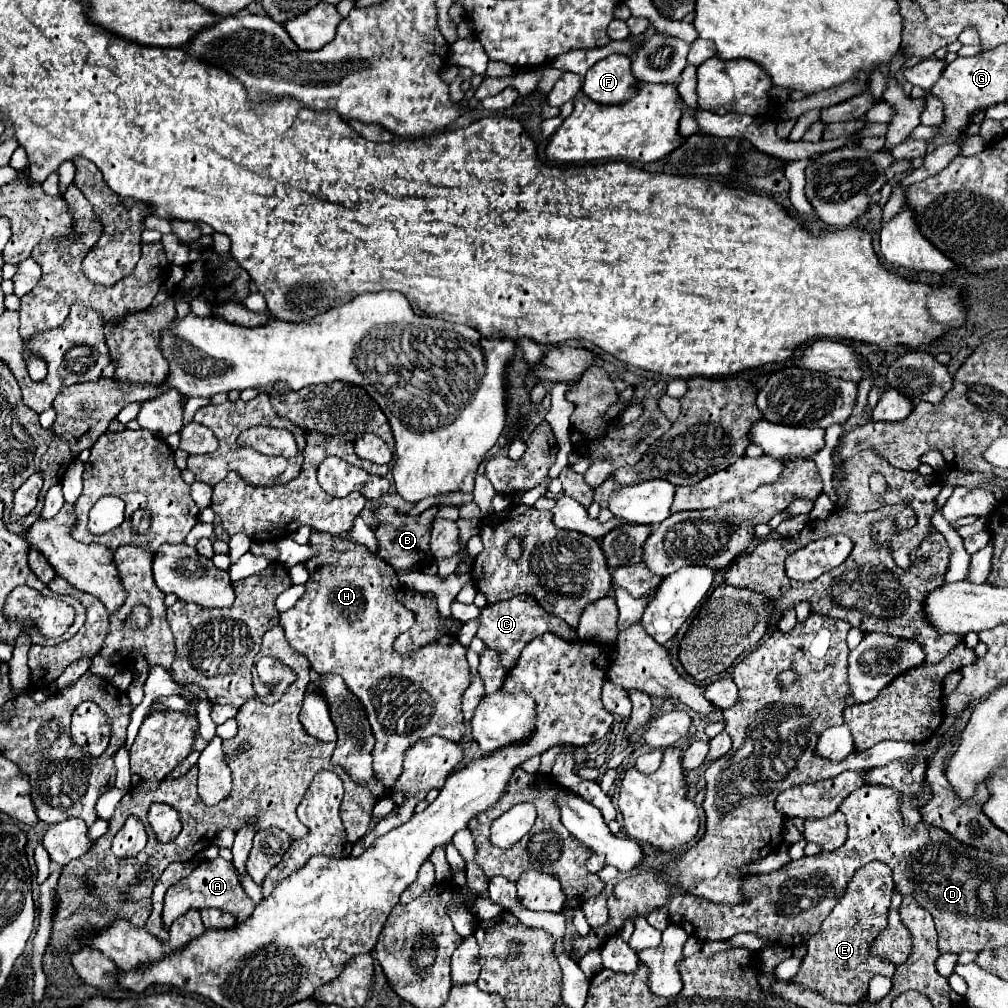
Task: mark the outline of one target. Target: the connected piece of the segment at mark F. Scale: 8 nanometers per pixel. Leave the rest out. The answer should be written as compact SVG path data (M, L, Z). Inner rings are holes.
M610 55L610 57L598 61L584 75L584 81L582 81L584 95L588 95L596 103L624 103L624 101L628 101L636 91L636 89L632 89L636 79L630 71L630 65L632 65L632 61L628 55Z

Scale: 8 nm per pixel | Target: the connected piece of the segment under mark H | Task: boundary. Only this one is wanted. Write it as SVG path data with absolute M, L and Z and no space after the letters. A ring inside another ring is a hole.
M318 531L318 533L314 533L314 535L310 537L310 543L320 549L320 555L304 563L304 565L308 567L308 571L310 571L310 581L306 583L306 593L304 593L304 597L302 597L292 609L280 613L280 625L284 627L284 633L286 633L288 643L290 643L296 651L300 651L300 653L310 661L310 665L312 665L312 669L314 669L316 673L338 673L338 675L342 675L344 681L346 681L346 685L348 685L348 689L364 703L364 709L366 709L366 713L368 713L368 721L370 721L370 725L372 725L372 733L374 733L374 739L376 739L374 749L372 749L372 757L374 757L372 767L374 767L376 779L390 791L392 785L396 783L396 777L400 777L404 753L406 753L408 747L412 747L412 743L416 743L416 741L420 741L420 739L426 739L426 737L430 737L430 735L440 735L440 737L446 737L446 739L456 741L456 743L462 741L462 737L464 737L462 693L464 693L464 691L468 689L468 685L470 685L470 669L468 669L468 661L466 661L466 647L464 647L458 639L454 639L452 635L442 635L440 639L432 641L430 645L422 647L420 651L416 651L416 653L412 653L412 655L408 655L408 657L402 657L400 653L394 651L392 645L394 645L396 633L406 633L406 631L412 627L414 615L412 615L412 611L406 609L397 599L397 593L400 591L401 584L398 583L398 579L396 579L396 571L392 569L392 565L388 565L388 563L384 563L382 559L374 557L372 553L368 553L366 547L356 545L356 543L352 543L352 541L348 541L348 539L334 539L330 533L320 533L320 531Z

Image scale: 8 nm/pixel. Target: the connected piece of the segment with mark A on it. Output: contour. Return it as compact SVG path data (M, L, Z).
M216 857L212 861L202 861L188 877L180 879L166 891L164 913L162 913L164 925L170 927L172 921L182 913L186 913L188 909L204 909L204 907L216 907L220 911L228 911L236 917L236 921L246 921L254 909L254 901L242 889L234 865L230 861L224 861L222 857Z

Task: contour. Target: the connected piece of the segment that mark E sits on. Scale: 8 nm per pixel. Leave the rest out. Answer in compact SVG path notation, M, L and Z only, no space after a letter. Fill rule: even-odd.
M880 861L860 867L850 879L844 895L834 905L832 913L822 921L820 931L806 943L808 953L798 975L792 979L804 987L822 993L834 1003L856 1003L868 993L868 981L874 975L894 975L896 965L870 953L870 945L888 925L888 907L894 893L892 871Z

